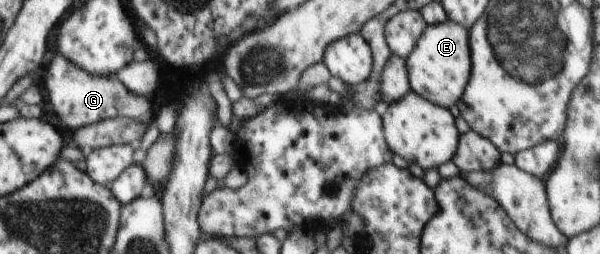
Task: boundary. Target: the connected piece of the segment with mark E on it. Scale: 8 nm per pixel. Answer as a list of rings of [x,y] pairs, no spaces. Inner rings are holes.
[[[447,20],[428,26],[422,33],[414,50],[405,60],[410,89],[416,95],[446,109],[461,102],[472,70],[468,31],[466,27]]]

